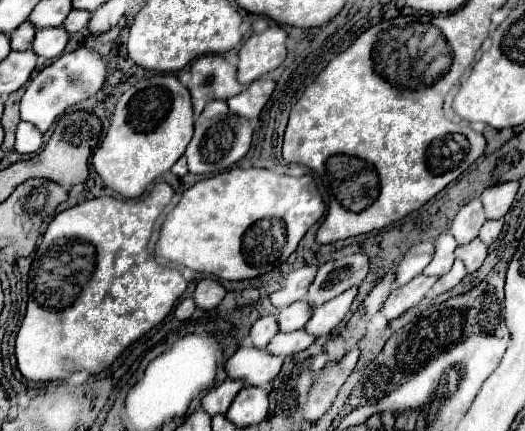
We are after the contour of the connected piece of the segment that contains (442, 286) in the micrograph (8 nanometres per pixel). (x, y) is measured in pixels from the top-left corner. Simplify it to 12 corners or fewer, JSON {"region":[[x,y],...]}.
{"region":[[457,259],[447,275],[437,279],[433,293],[451,291],[465,275],[463,261]]}

